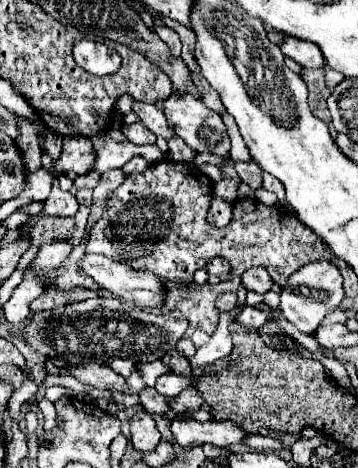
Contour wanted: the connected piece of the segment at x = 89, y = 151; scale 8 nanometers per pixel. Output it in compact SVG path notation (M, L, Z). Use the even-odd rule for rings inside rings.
M69 137L63 141L63 153L55 161L57 173L75 171L77 175L87 175L95 163L95 147L89 137Z

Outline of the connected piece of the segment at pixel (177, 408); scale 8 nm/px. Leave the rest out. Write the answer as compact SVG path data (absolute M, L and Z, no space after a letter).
M187 387L185 391L181 391L177 397L169 399L169 401L171 401L171 409L175 413L183 413L187 409L201 409L201 405L203 405L203 399L199 397L195 387Z

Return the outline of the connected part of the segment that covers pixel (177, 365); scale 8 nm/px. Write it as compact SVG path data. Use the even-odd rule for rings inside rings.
M163 357L163 361L165 363L169 363L171 367L173 367L173 373L177 373L177 375L191 375L191 369L189 369L189 365L187 365L187 359L185 357L173 357L173 359L169 359L169 357Z

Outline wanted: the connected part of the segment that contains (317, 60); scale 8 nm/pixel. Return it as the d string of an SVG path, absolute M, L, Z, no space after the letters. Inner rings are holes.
M269 31L269 41L273 41L275 45L279 45L279 49L291 57L293 61L297 61L301 67L309 67L309 69L317 69L325 63L319 47L315 47L315 43L311 41L303 41L303 39L295 39L289 35L283 35L279 31Z

